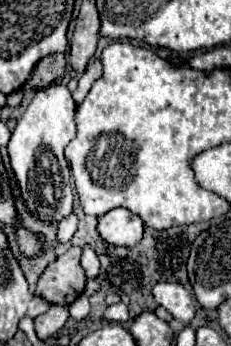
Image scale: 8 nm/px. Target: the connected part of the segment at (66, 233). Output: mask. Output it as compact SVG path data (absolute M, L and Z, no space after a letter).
M72 210L68 216L64 216L64 218L60 220L60 228L58 228L58 242L68 242L68 240L74 236L76 226L78 226L78 216L76 216L76 214L74 214L74 210Z

